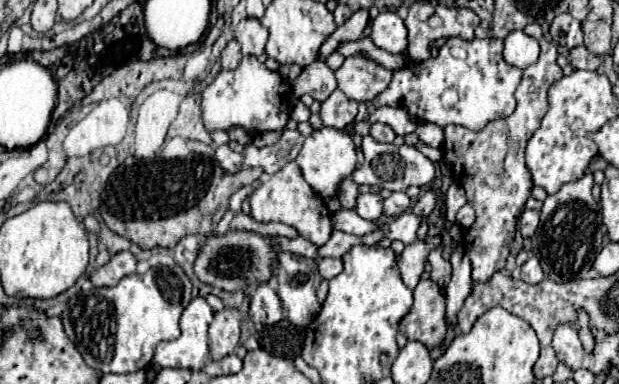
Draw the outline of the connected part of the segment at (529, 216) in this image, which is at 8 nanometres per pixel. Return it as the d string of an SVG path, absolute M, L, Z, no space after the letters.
M528 208L522 212L518 224L520 224L520 232L522 232L524 238L530 238L536 232L536 228L538 228L538 216L540 214L536 210L528 210Z

